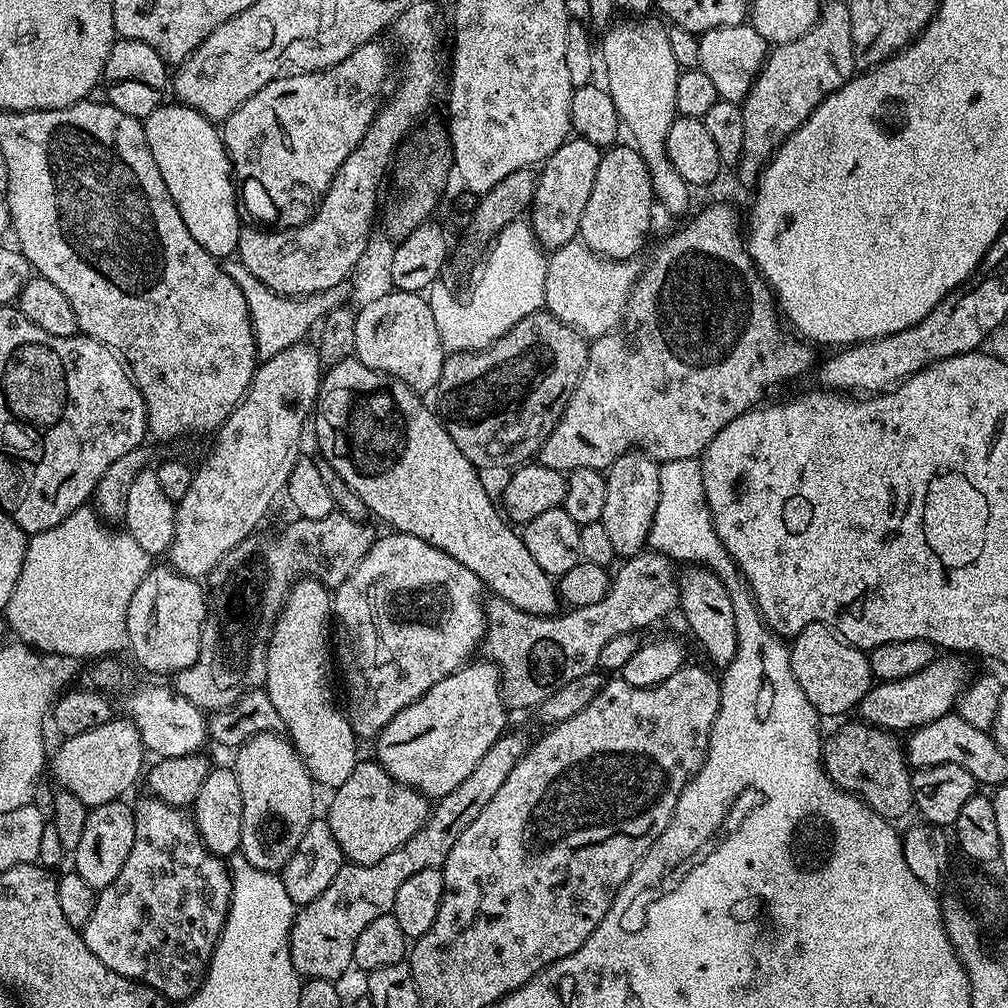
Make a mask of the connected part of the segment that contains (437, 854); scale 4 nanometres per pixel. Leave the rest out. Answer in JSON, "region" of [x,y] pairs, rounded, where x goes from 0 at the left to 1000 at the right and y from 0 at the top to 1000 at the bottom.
{"region":[[[501,725],[492,733],[490,740],[482,744],[478,756],[466,764],[466,772],[462,772],[462,776],[454,776],[446,788],[432,795],[425,814],[402,837],[395,839],[391,847],[383,847],[379,855],[370,857],[341,856],[335,867],[331,867],[331,875],[327,875],[327,879],[323,879],[312,895],[301,898],[295,904],[286,930],[288,954],[299,970],[336,973],[336,968],[350,959],[351,935],[355,935],[355,927],[359,927],[371,911],[388,906],[391,890],[395,888],[399,875],[403,875],[407,867],[415,867],[415,863],[439,862],[446,842],[450,835],[454,835],[458,823],[462,823],[462,819],[466,819],[466,815],[482,804],[482,796],[494,788],[498,776],[502,776],[506,764],[510,764],[524,742],[525,731],[508,725]]]}

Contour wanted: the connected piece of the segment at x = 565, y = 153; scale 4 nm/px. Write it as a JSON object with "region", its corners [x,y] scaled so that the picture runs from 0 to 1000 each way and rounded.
{"region":[[[564,137],[540,160],[532,177],[526,207],[528,231],[537,246],[551,248],[574,235],[577,212],[581,209],[581,199],[585,197],[585,188],[589,186],[589,173],[593,173],[596,154],[597,148],[589,145],[589,141]]]}

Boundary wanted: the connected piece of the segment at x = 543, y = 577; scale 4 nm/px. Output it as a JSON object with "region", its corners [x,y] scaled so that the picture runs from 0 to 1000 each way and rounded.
{"region":[[[346,355],[328,362],[320,370],[317,392],[312,406],[313,440],[317,443],[316,451],[323,458],[327,458],[327,462],[331,462],[331,466],[337,471],[339,478],[343,478],[343,482],[347,482],[347,486],[351,486],[351,490],[355,490],[355,494],[359,494],[359,498],[363,498],[365,507],[370,513],[374,512],[375,515],[390,520],[388,523],[392,527],[402,528],[411,534],[419,534],[419,538],[446,550],[446,554],[458,558],[458,562],[462,562],[462,565],[470,565],[470,569],[474,569],[477,579],[487,590],[497,591],[499,595],[506,597],[506,601],[514,601],[514,605],[522,605],[526,609],[534,609],[535,611],[549,610],[558,599],[554,590],[553,576],[545,571],[543,567],[540,567],[538,562],[534,562],[534,558],[530,558],[526,546],[522,546],[519,531],[501,515],[493,497],[491,500],[488,497],[487,490],[480,485],[480,480],[476,477],[477,469],[462,454],[462,450],[458,450],[458,446],[454,446],[454,442],[450,442],[450,435],[446,435],[446,431],[440,426],[440,420],[437,417],[436,412],[426,402],[425,406],[417,397],[420,397],[418,390],[412,389],[407,383],[403,383],[403,379],[399,379],[382,369],[371,367],[352,355]]]}

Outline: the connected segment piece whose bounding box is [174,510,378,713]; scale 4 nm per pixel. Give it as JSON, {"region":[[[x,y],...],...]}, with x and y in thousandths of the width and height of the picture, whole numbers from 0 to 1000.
{"region":[[[336,506],[323,510],[323,514],[314,516],[294,514],[291,517],[291,520],[284,521],[279,528],[274,528],[271,532],[258,532],[259,530],[245,532],[239,540],[232,542],[232,546],[228,546],[228,550],[224,550],[224,554],[220,554],[220,558],[216,558],[216,562],[212,562],[210,567],[206,568],[204,572],[206,604],[200,621],[196,653],[192,661],[174,668],[173,671],[175,687],[188,692],[192,700],[211,707],[217,702],[227,702],[246,687],[261,684],[266,634],[270,632],[270,622],[282,603],[286,584],[299,572],[315,575],[326,585],[333,584],[336,579],[343,577],[343,573],[352,565],[355,558],[363,554],[363,550],[369,545],[369,539],[375,534],[375,528],[368,524],[368,519],[347,514]]]}

